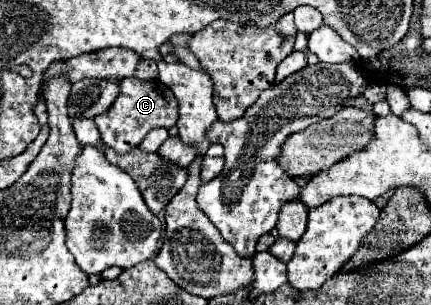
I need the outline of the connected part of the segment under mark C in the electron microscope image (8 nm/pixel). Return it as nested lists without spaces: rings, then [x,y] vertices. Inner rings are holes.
[[[124,78],[120,82],[120,94],[116,102],[110,106],[110,110],[94,118],[102,134],[102,142],[108,148],[116,150],[118,154],[130,152],[154,128],[176,126],[176,120],[178,120],[178,100],[174,98],[172,90],[166,88],[160,80],[138,80],[138,78]]]

